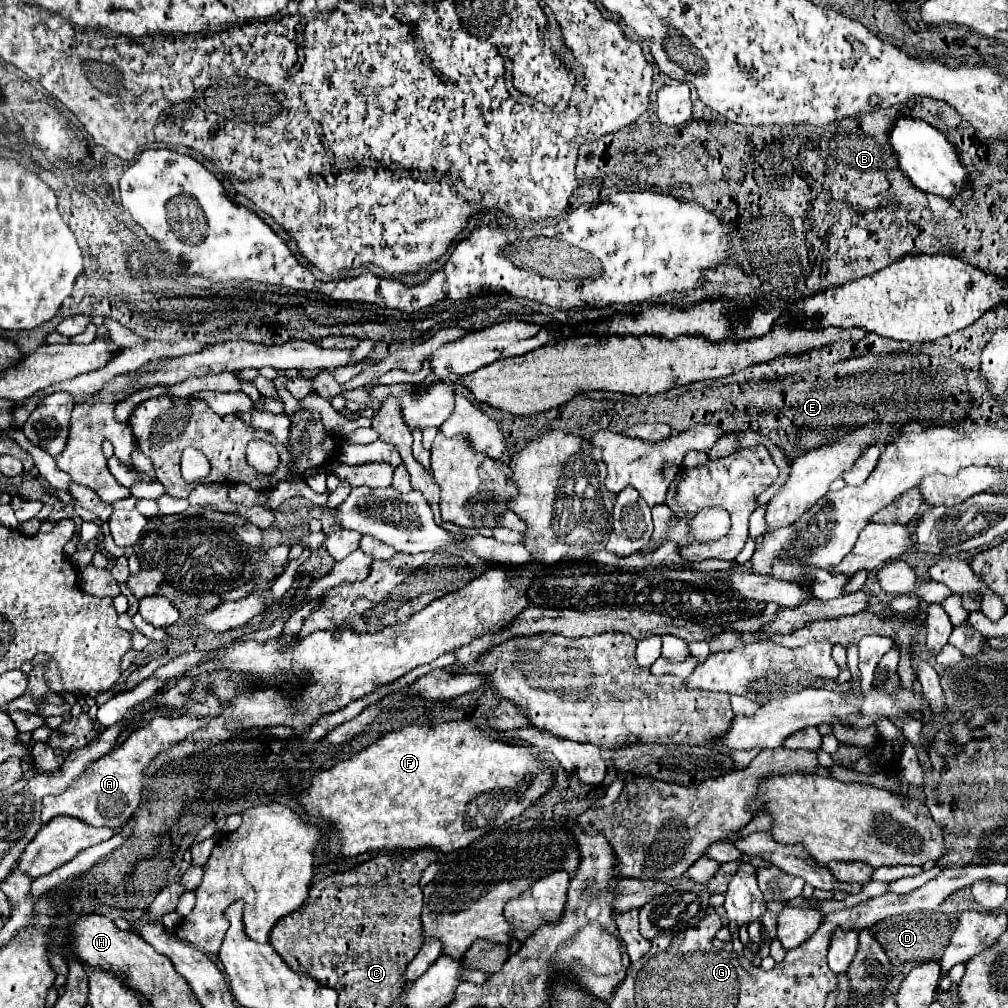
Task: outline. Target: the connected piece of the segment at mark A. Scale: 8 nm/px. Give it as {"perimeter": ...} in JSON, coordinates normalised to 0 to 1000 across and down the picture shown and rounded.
{"perimeter":[[[153,709],[145,717],[133,721],[125,735],[111,743],[105,751],[101,751],[89,765],[73,777],[73,781],[65,783],[62,789],[56,791],[46,791],[44,793],[44,803],[42,803],[42,814],[48,816],[56,809],[69,809],[77,811],[83,816],[89,816],[93,820],[111,820],[119,822],[129,809],[137,803],[139,799],[139,787],[145,777],[145,767],[143,763],[151,757],[155,749],[165,745],[167,741],[177,739],[183,735],[187,729],[196,725],[196,711],[190,709],[177,709],[177,711],[167,711],[167,709]]]}

